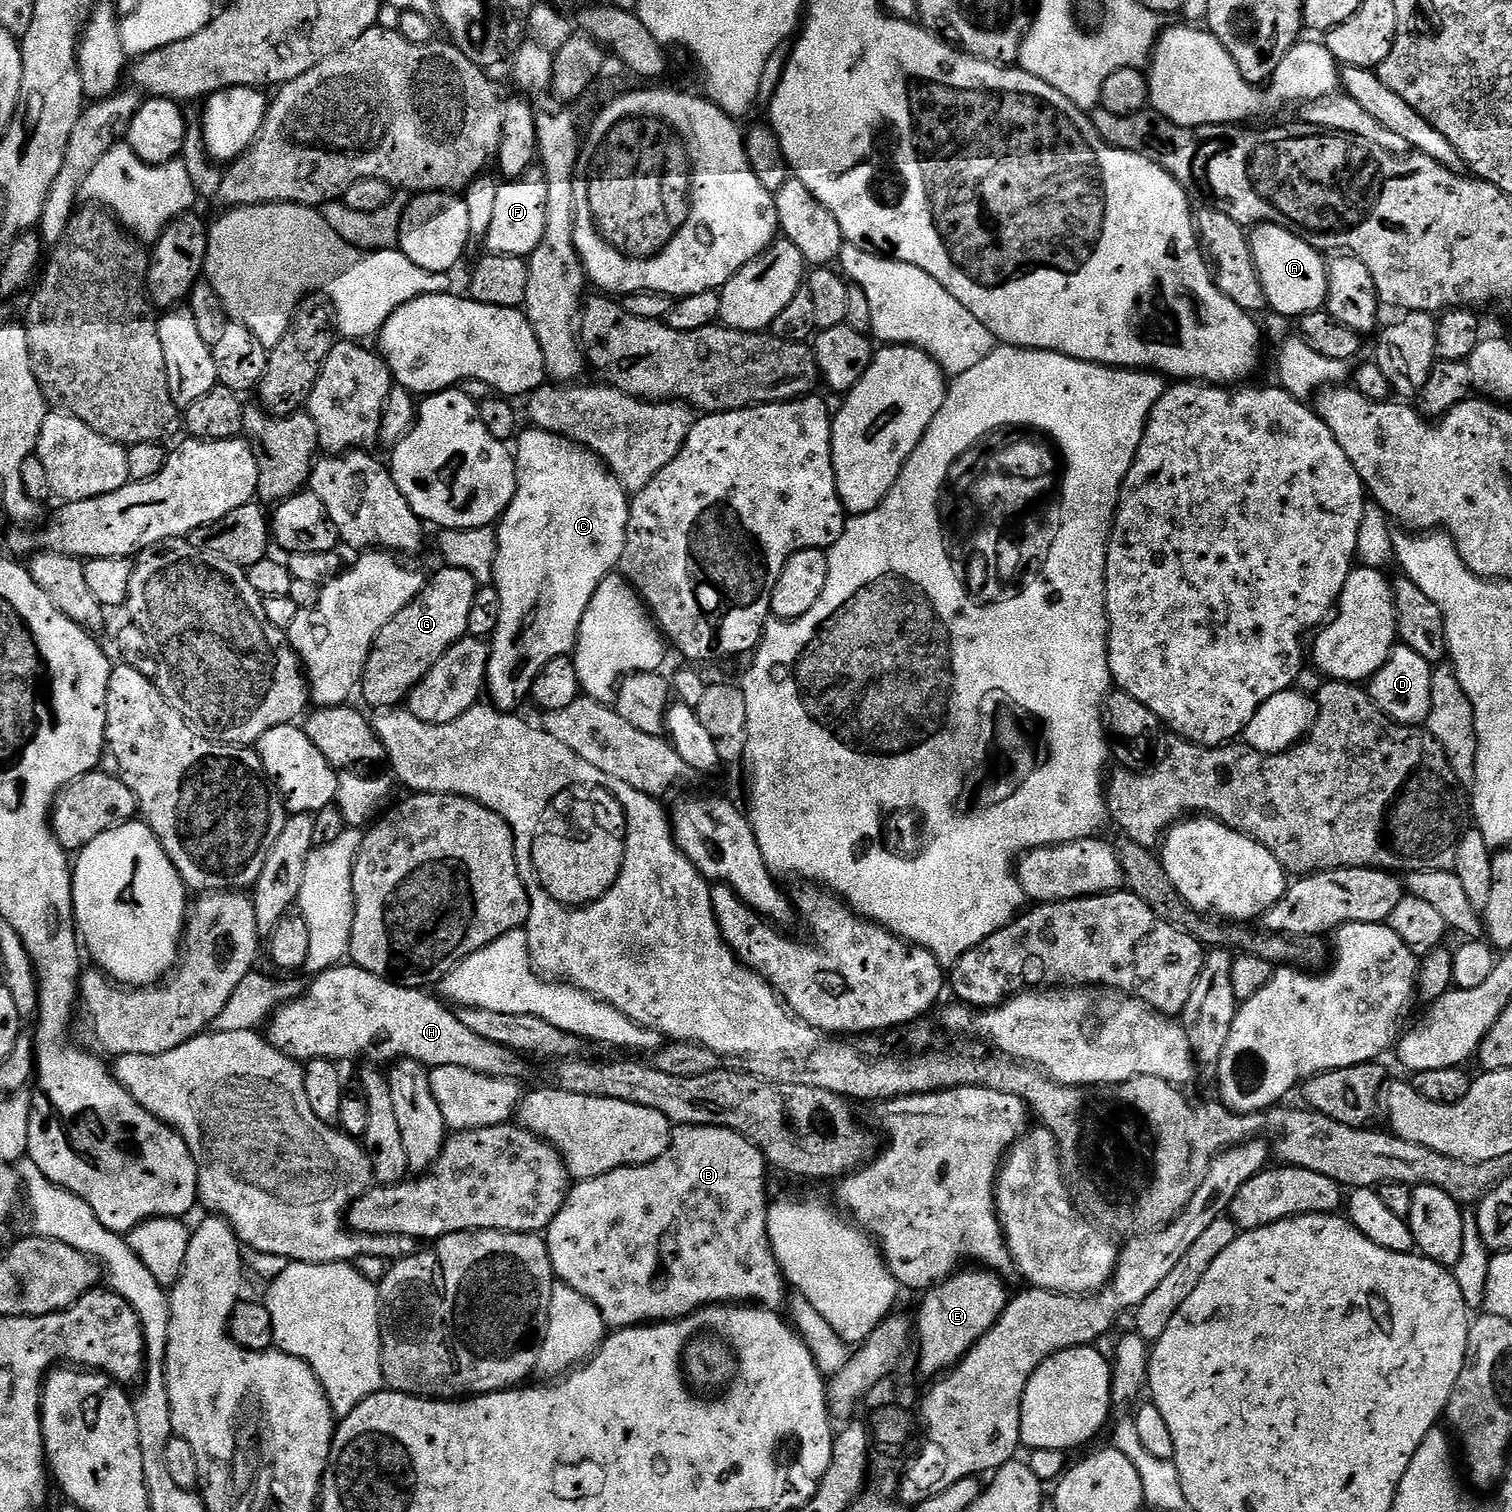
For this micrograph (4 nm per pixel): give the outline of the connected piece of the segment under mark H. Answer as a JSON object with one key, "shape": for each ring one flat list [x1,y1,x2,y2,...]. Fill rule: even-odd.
{"shape":[[355,966,344,967,328,968,325,972,319,973,309,983,303,995,282,1005,272,1016,266,1028,266,1035,275,1048,282,1050,282,1054,297,1062,310,1060,341,1062,340,1060,356,1060,359,1056,365,1056,368,1062,376,1066,385,1066,384,1064,388,1063,391,1065,397,1060,413,1060,429,1070,438,1066,458,1066,462,1070,470,1070,483,1076,503,1080,511,1076,511,1079,517,1082,523,1081,529,1061,521,1053,506,1046,498,1046,498,1042,486,1042,486,1038,481,1038,474,1034,474,1030,462,1026,459,1015,443,999,435,995,432,997,431,991,406,988],[508,1067,516,1069,507,1072,504,1068]]}

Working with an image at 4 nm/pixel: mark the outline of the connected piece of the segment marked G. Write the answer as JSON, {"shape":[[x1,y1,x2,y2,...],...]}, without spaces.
{"shape":[[447,566,441,569,433,580,431,577,425,583,424,589,416,595,414,602,410,602,410,606,406,606,406,610,394,614,394,618,390,618,390,622,382,626,378,638,372,644,364,667,362,692,364,688,364,700,370,707,376,708,375,710,392,710,403,705,408,699,409,692,420,684,420,680,432,669,434,662,438,662,438,658,442,658,442,654,446,654,450,646,454,646,468,635,470,602,474,602,477,582,470,574,466,574,466,570]]}

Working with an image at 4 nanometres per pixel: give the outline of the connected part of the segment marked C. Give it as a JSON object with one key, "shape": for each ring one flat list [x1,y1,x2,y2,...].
{"shape":[[528,426,521,431,514,440,514,459,516,461,516,493,498,521,496,533,496,567,494,569,494,586,498,590,498,598,502,598,502,615,498,621,498,630,490,638,490,655,488,658,488,682,487,695,493,708,501,712,515,713,516,708,523,700,529,699,532,691,532,683,537,674,550,662,559,656,569,655,576,647,576,636,580,632,580,623,586,614,586,606,590,606,590,598,594,590,606,579,613,575,614,569,619,565,624,547,626,546,626,534,628,533,628,510,630,507,629,493,618,482,618,478,608,468,600,457,595,456,588,448,559,436,553,432,544,432,541,428]]}

